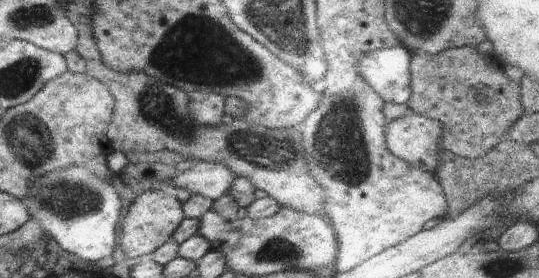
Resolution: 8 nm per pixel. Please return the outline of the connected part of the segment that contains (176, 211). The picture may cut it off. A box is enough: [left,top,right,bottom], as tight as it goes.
[121,190,184,258]

